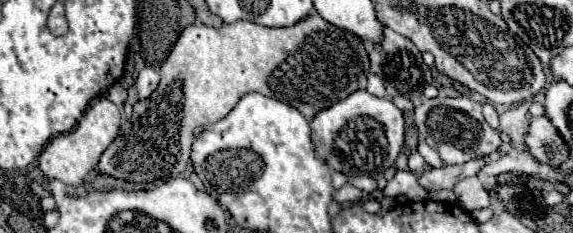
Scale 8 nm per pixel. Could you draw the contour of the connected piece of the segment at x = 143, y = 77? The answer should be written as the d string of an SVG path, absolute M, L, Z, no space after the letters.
M144 67L140 73L138 73L138 79L136 79L136 91L138 91L138 99L148 99L156 87L158 87L158 81L160 81L160 75L154 67Z

